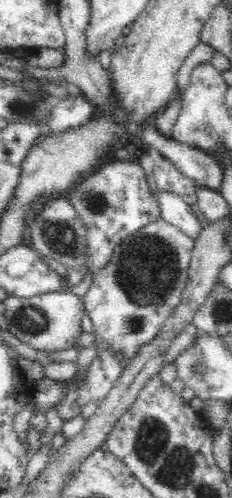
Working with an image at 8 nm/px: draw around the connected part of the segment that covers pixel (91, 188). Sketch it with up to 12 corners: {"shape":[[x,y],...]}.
{"shape":[[138,158],[66,197],[88,231],[90,273],[159,217]]}

